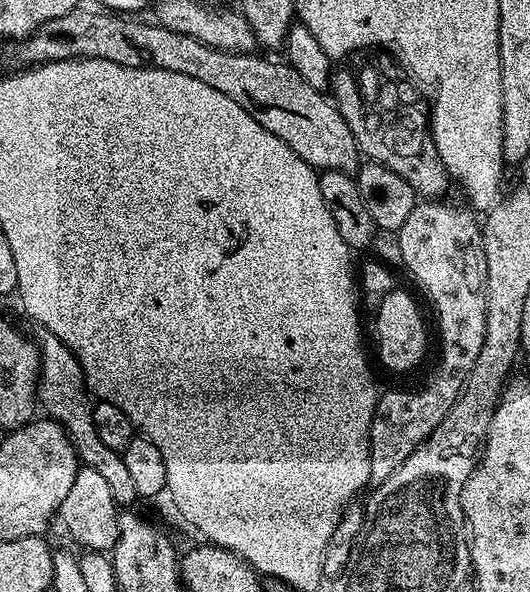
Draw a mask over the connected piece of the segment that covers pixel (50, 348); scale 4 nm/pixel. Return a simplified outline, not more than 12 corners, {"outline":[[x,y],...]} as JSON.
{"outline":[[41,330],[37,398],[78,461],[135,500],[124,455],[95,431],[94,401],[71,350]]}

